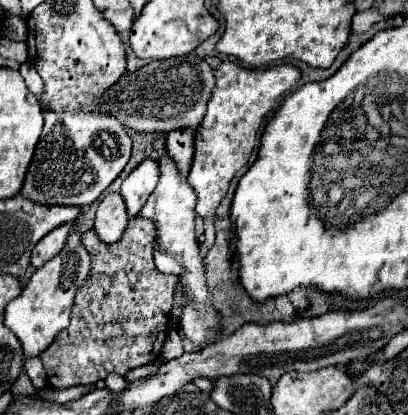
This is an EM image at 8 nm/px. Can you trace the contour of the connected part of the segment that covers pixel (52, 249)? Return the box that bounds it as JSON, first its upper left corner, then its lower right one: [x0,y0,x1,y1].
[32,222,74,268]

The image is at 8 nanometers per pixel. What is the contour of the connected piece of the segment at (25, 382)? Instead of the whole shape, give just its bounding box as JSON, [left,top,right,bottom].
[12,372,36,394]

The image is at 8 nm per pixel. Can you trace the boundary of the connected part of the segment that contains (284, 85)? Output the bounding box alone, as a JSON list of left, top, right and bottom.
[188,60,300,256]

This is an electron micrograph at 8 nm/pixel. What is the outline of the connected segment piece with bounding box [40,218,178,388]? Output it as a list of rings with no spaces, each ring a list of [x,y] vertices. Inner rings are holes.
[[[132,218],[126,226],[124,236],[116,244],[104,244],[98,240],[94,230],[82,234],[82,244],[90,254],[90,274],[84,286],[78,288],[74,296],[74,310],[70,316],[70,326],[54,340],[54,344],[40,354],[44,370],[48,372],[48,380],[54,388],[70,388],[70,386],[86,386],[104,380],[108,374],[128,374],[130,370],[154,362],[166,340],[166,330],[170,322],[172,298],[178,284],[178,278],[172,274],[162,274],[156,270],[152,252],[156,242],[156,226],[146,218]]]

